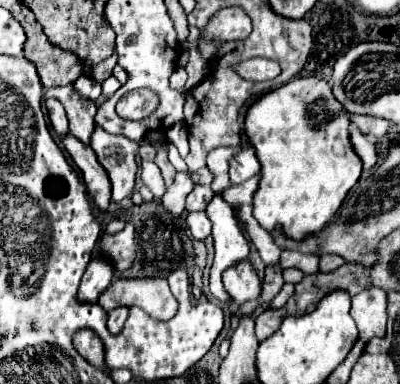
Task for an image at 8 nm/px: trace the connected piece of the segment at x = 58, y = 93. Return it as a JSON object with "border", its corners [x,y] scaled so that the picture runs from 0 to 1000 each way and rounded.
{"border":[[[168,219],[163,229],[128,229],[123,245],[113,245],[113,250],[118,255],[123,250],[138,250],[143,260],[158,266],[163,292],[168,292],[168,307],[173,307],[173,344],[188,359],[198,359],[203,370],[223,375],[228,333],[238,333],[238,292],[243,292],[238,266],[208,255],[183,229],[183,219]]]}

